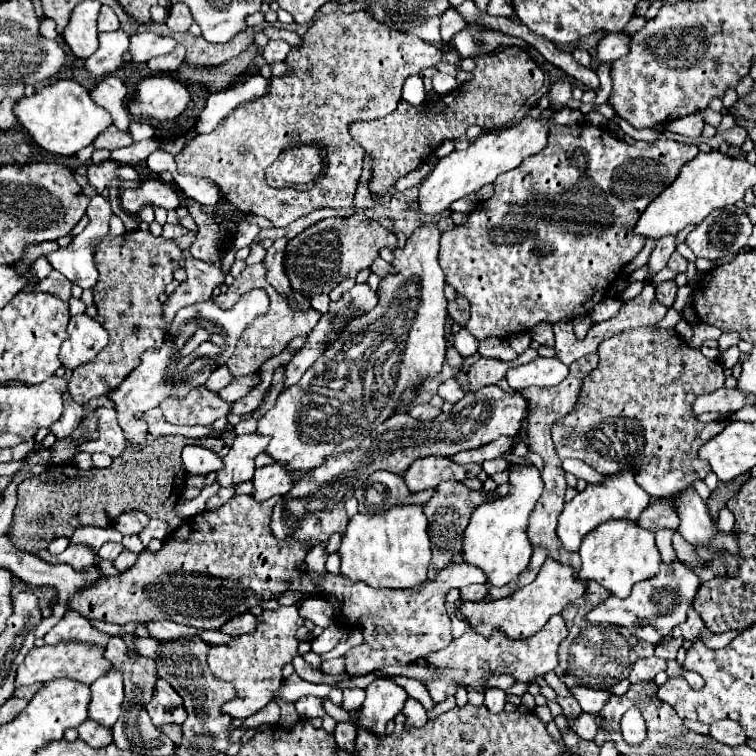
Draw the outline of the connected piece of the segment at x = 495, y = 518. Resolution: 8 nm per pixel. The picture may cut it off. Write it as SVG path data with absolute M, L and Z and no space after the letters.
M509 465L509 493L497 501L479 505L465 529L463 555L471 565L481 567L487 573L487 581L493 585L507 585L527 567L533 545L527 537L529 517L535 511L539 497L543 495L543 479L533 465Z

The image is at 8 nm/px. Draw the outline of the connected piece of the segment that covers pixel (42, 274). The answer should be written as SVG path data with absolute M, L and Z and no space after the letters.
M39 257L37 261L35 261L35 265L33 265L33 269L35 269L35 283L37 281L41 281L41 279L45 279L45 277L49 277L49 273L53 271L53 267L51 267L51 263L47 261L47 257Z

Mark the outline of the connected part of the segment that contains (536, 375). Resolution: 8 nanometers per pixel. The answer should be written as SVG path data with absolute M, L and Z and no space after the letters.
M537 357L535 361L509 369L505 379L507 379L509 387L513 387L515 391L531 387L531 385L553 387L553 385L559 385L567 377L567 371L569 371L569 367L565 363L561 363L557 357L553 357L553 359Z

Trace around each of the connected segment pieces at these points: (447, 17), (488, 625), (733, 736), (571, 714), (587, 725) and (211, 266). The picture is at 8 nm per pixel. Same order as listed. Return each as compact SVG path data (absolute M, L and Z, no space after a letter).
M449 7L443 15L441 15L441 37L445 43L449 43L451 35L455 35L457 31L461 31L463 27L467 25L465 17L455 9L455 7Z
M547 559L533 583L529 583L529 585L521 587L519 591L515 591L513 595L497 599L497 601L475 601L475 603L465 601L461 605L461 613L485 637L489 637L489 633L499 627L511 639L527 639L527 637L535 635L543 627L543 623L547 623L547 619L551 615L561 613L569 603L583 597L583 593L587 591L587 583L577 579L573 573L575 573L575 569L571 565L563 565L559 561Z
M717 721L711 725L711 737L715 741L721 741L721 743L727 743L727 745L741 745L745 743L747 735L743 731L743 727L735 721Z
M557 699L559 701L559 705L561 705L561 709L563 709L563 713L569 717L569 719L577 719L583 711L581 711L581 707L579 707L579 703L575 701L575 699Z
M583 713L577 721L569 723L571 731L575 731L579 737L591 741L597 735L597 729L603 727L603 719L599 719L599 713Z
M193 257L185 259L185 271L187 271L187 281L181 283L175 293L167 299L163 305L163 321L165 327L169 329L173 323L175 313L181 307L201 303L203 299L211 299L213 289L223 283L223 273L221 273L221 261L217 263L205 263Z

